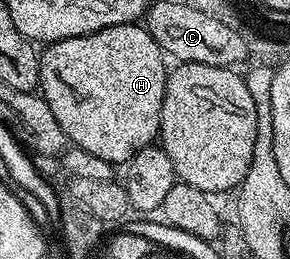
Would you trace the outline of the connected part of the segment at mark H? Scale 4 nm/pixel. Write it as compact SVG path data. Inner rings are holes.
M130 22L101 28L92 34L50 43L44 50L47 51L39 54L38 89L49 104L49 112L57 116L57 124L61 124L70 145L85 148L85 152L93 152L93 156L101 156L106 162L126 164L141 148L158 139L169 66L163 63L163 50L146 25Z

